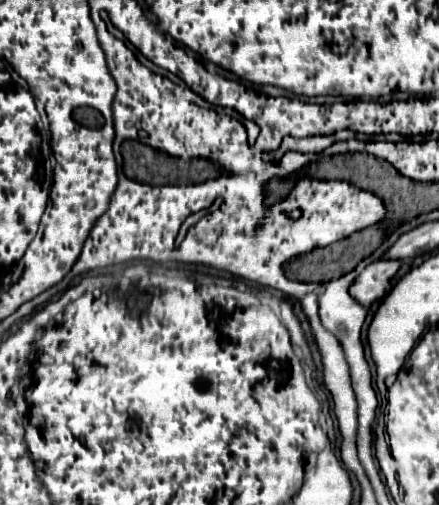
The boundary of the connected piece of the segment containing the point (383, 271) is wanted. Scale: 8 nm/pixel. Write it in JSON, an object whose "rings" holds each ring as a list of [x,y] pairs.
{"rings":[[[376,260],[368,264],[350,286],[350,296],[358,300],[364,308],[370,308],[374,302],[384,298],[390,280],[396,276],[400,266],[400,260]]]}

